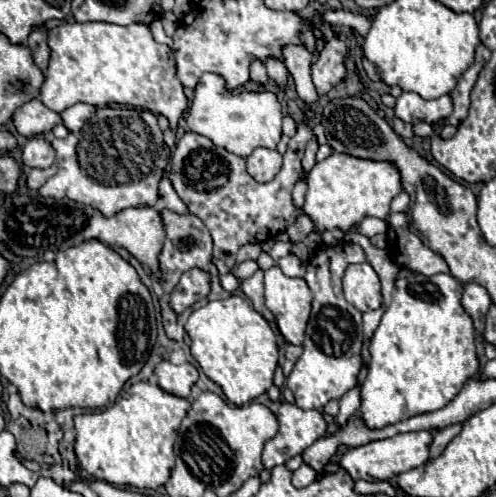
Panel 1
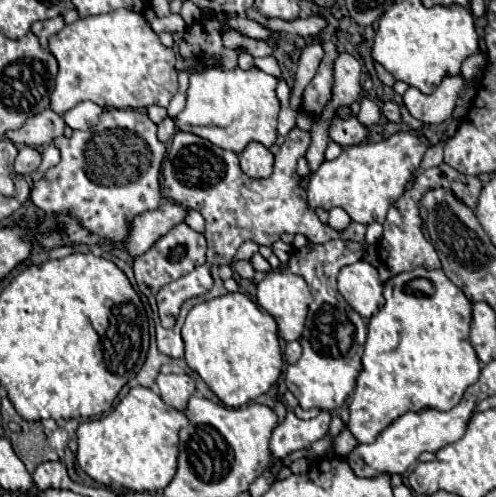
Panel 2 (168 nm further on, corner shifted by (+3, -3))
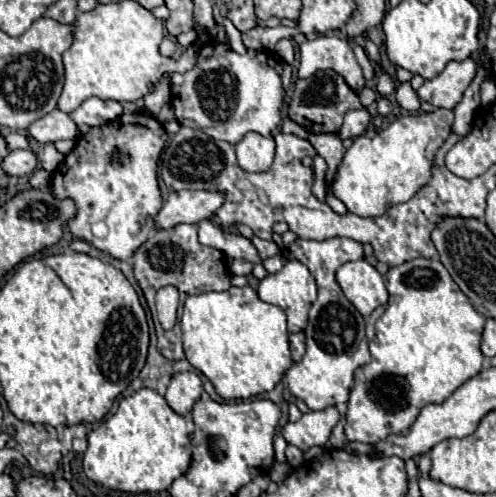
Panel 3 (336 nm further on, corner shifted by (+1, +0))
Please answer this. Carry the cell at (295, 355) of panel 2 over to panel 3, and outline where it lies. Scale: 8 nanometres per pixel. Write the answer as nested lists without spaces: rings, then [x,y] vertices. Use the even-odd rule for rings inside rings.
[[[304,332],[290,334],[290,336],[288,336],[288,340],[290,340],[292,360],[294,360],[294,362],[300,362],[300,360],[302,360],[302,356],[304,356]]]

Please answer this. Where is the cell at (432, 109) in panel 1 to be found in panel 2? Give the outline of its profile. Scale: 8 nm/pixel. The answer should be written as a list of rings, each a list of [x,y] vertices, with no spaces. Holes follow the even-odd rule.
[[[446,75],[442,83],[430,95],[410,87],[404,93],[404,105],[410,115],[422,123],[444,123],[452,117],[452,111],[466,87],[466,81],[460,75]]]

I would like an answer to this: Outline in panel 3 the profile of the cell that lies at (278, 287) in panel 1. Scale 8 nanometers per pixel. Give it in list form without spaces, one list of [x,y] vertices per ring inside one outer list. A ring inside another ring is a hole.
[[[288,260],[280,272],[260,280],[258,296],[286,312],[288,332],[302,332],[308,322],[308,310],[316,300],[316,282],[304,264]]]

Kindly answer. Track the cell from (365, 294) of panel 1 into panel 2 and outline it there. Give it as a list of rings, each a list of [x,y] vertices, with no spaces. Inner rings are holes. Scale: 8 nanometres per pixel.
[[[358,261],[340,269],[338,291],[346,303],[364,319],[372,317],[384,303],[378,271],[366,261]]]

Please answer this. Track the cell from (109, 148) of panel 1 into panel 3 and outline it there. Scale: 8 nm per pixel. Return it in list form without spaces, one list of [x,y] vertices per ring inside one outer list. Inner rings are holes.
[[[146,112],[122,114],[104,126],[90,128],[50,176],[52,196],[70,198],[76,204],[76,216],[66,222],[68,230],[98,250],[128,260],[154,230],[154,216],[162,208],[156,168],[166,140],[164,126]]]

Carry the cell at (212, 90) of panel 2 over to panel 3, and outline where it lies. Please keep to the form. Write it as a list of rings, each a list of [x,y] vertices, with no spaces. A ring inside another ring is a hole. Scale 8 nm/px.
[[[212,40],[198,54],[198,62],[186,74],[172,76],[172,106],[182,126],[200,128],[216,140],[238,144],[244,134],[258,132],[272,136],[282,116],[282,78],[278,60],[268,52],[248,50],[244,56],[230,50],[228,44]]]

